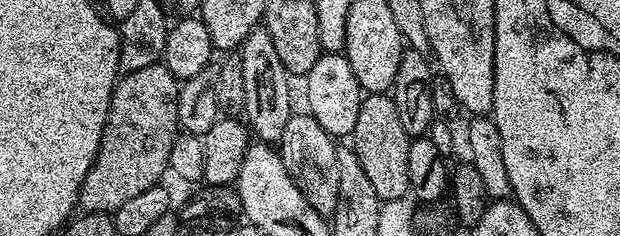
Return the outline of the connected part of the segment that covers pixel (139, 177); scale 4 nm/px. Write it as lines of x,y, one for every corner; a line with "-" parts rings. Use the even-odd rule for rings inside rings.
165,63
149,65
140,68
137,72
122,74
119,82
114,86
112,100
109,102
108,120
105,121
104,132
101,134
100,148
97,158
84,178
79,194
79,205
89,213
112,214
122,204
140,196
148,188
157,185
162,174
166,174
172,144
175,142
178,131
178,88
179,81
172,76

